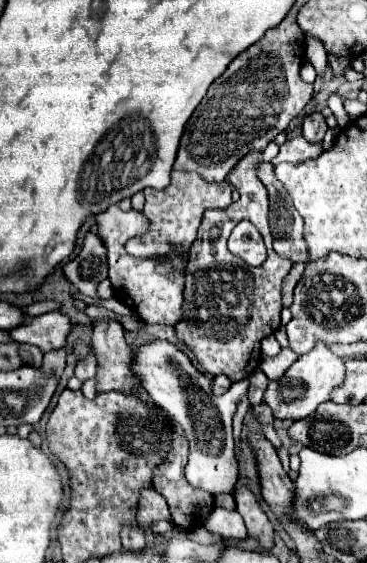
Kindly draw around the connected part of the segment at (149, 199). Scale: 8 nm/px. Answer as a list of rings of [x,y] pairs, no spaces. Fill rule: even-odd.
[[[183,171],[171,173],[171,185],[167,189],[155,191],[147,187],[143,193],[145,193],[143,215],[149,221],[149,231],[127,241],[127,253],[137,259],[167,259],[173,253],[179,257],[187,257],[195,241],[203,213],[207,209],[225,209],[233,202],[231,187],[226,181],[207,183],[197,173],[183,173]]]

